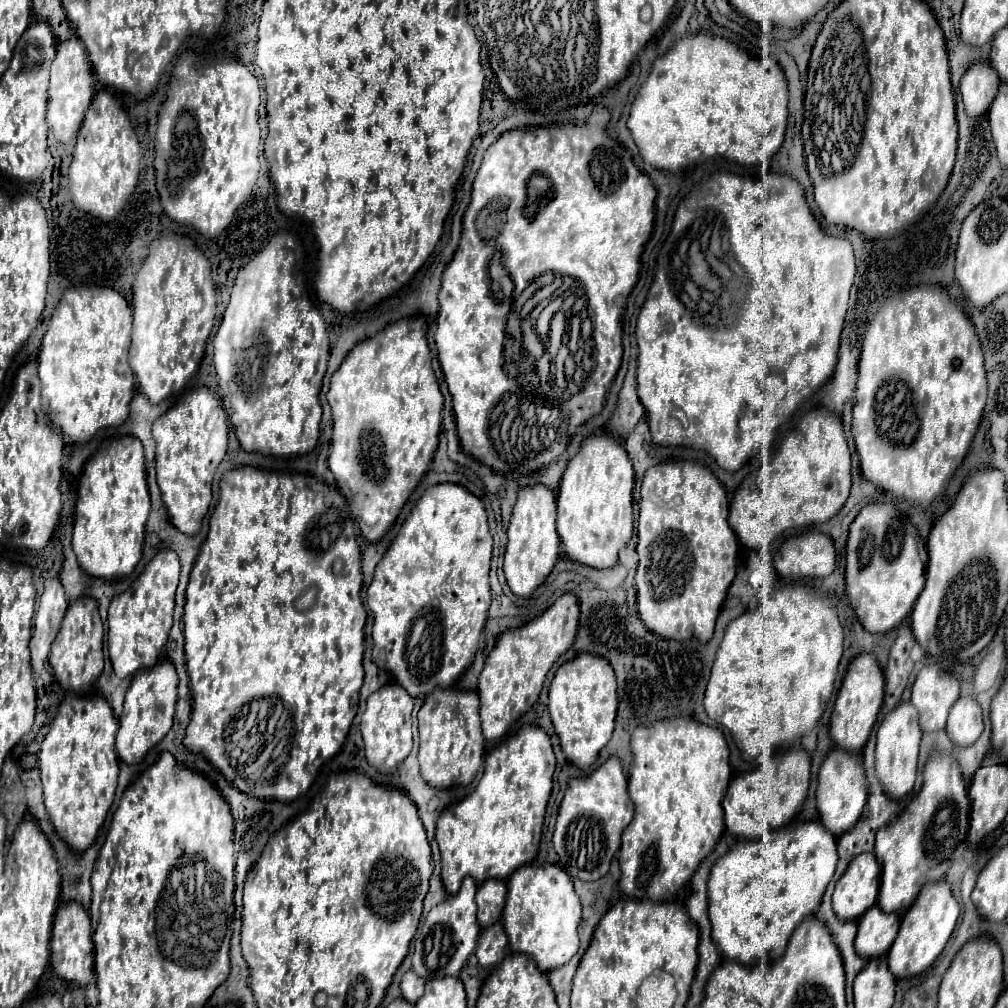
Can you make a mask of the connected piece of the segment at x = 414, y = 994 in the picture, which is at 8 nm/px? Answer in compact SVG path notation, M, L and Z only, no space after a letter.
M408 970L402 978L402 996L408 1000L408 1002L416 1002L416 998L420 998L420 992L424 992L424 978L420 978L414 970Z

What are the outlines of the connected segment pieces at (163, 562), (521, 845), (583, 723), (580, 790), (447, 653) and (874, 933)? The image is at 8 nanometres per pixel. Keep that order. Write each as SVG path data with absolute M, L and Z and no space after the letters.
M170 548L160 550L148 562L144 572L134 580L134 584L126 592L112 598L108 608L108 650L114 674L118 678L128 678L140 668L156 664L156 660L162 656L174 616L174 594L178 586L178 574L178 554Z
M534 724L522 726L516 734L502 738L496 744L496 748L492 748L486 754L484 772L474 792L468 794L458 804L448 806L436 822L436 844L442 856L442 882L448 894L450 892L456 894L456 890L460 888L460 882L466 876L472 876L478 884L484 882L484 878L506 880L516 868L528 864L536 856L540 836L542 836L544 812L546 812L548 796L552 790L554 766L556 766L556 758L552 752L550 738L540 726L534 726Z
M582 652L556 670L554 680L550 684L548 710L554 730L560 738L560 746L568 760L576 766L592 766L598 752L608 744L614 730L616 708L616 676L612 672L612 666L608 666L608 660L596 654Z
M610 756L600 768L582 778L572 778L560 802L556 830L552 836L560 868L574 880L600 880L620 848L622 830L630 824L634 804L626 790L626 774L616 756Z
M444 482L430 486L416 502L414 510L402 524L400 534L392 540L378 562L374 580L366 594L366 606L374 616L372 656L376 666L388 670L412 698L424 698L436 686L454 686L458 676L470 666L478 650L478 636L488 618L490 558L492 536L482 500L460 484Z
M878 906L868 908L858 918L856 952L864 958L886 954L888 946L892 946L892 938L896 938L898 926L900 926L898 914L886 914Z

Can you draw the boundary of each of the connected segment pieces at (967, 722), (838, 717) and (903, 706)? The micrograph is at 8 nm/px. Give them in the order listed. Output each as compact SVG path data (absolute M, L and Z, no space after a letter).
M960 696L950 710L946 732L956 746L974 744L984 730L982 710L972 696Z
M874 654L856 656L844 674L844 680L838 690L834 710L830 716L830 736L838 748L848 752L862 752L860 748L868 740L868 734L878 718L882 696L884 696L884 676L876 662L876 656Z
M900 702L892 712L888 712L882 718L876 732L876 776L880 778L890 798L902 798L908 792L912 792L916 782L920 738L922 738L922 730L918 726L918 714L910 702Z

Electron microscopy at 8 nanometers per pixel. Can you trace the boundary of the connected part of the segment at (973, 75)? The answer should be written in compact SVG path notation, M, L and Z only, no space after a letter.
M988 62L972 64L960 80L960 94L966 106L966 112L972 116L986 114L996 90L1000 86L1000 78L996 70Z

